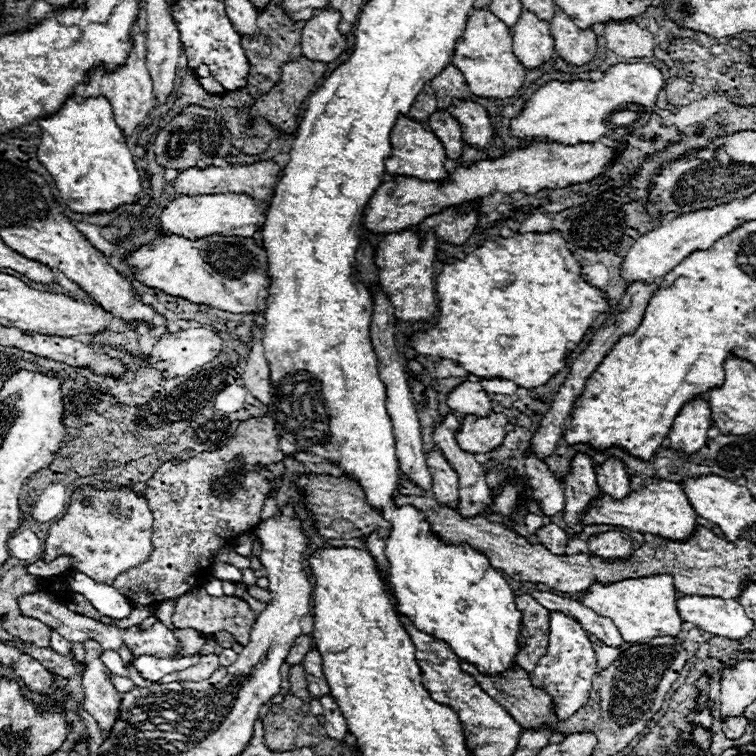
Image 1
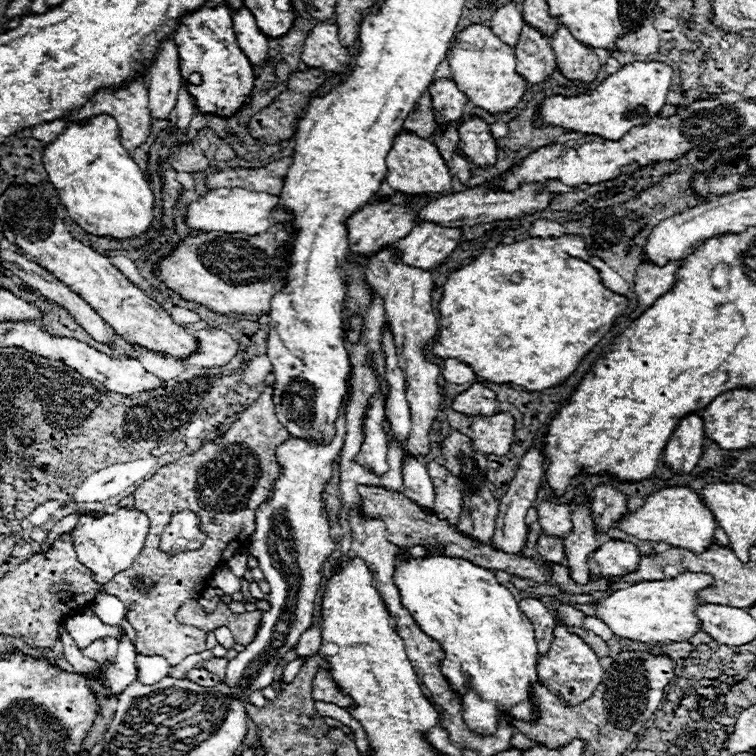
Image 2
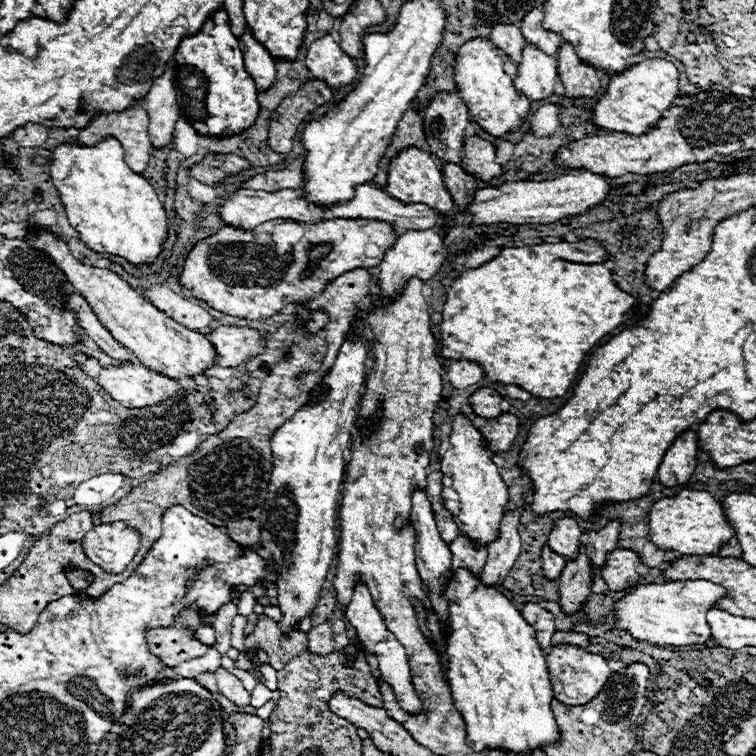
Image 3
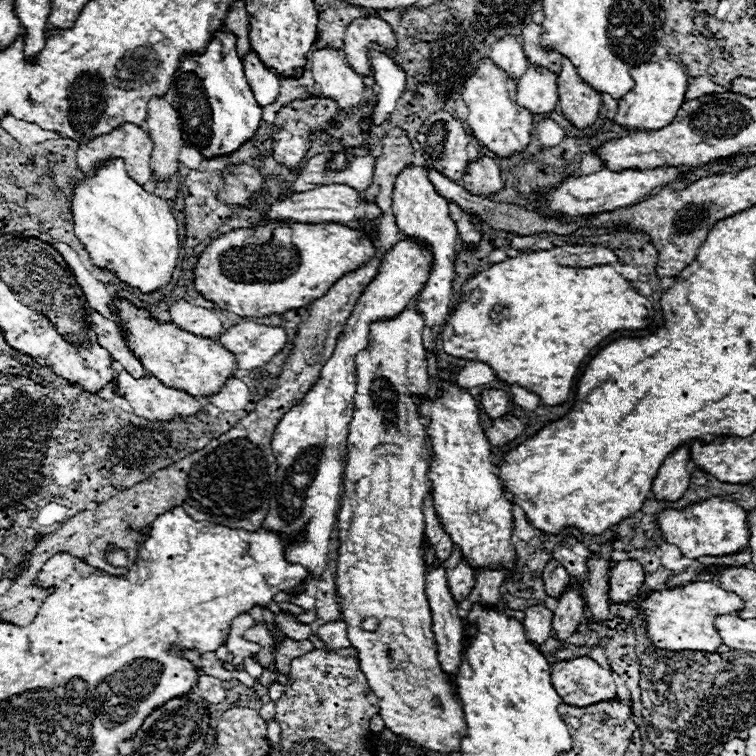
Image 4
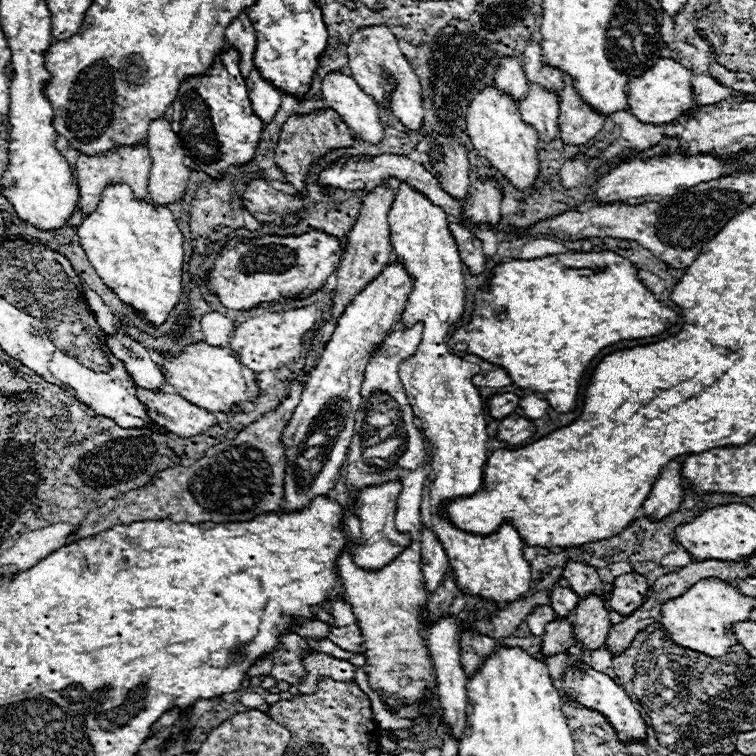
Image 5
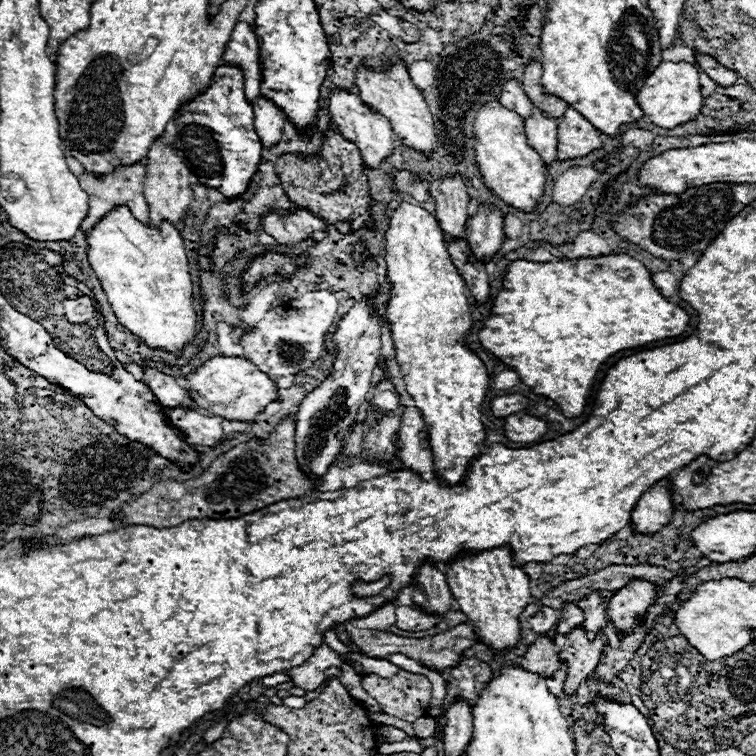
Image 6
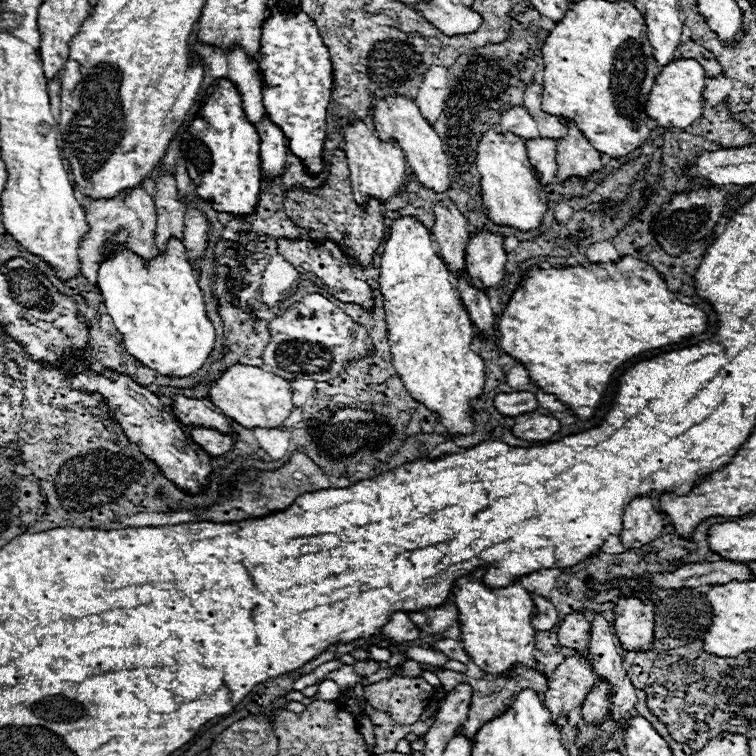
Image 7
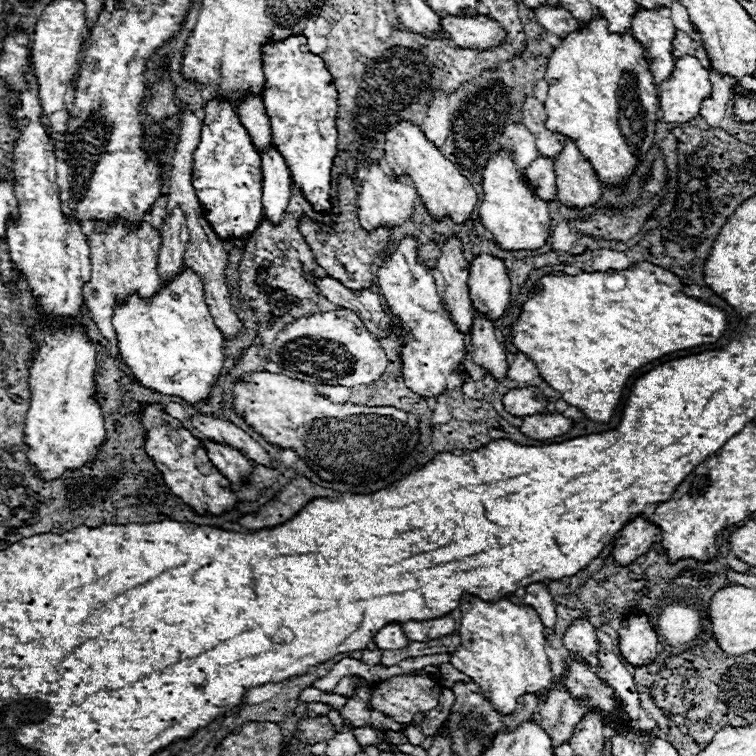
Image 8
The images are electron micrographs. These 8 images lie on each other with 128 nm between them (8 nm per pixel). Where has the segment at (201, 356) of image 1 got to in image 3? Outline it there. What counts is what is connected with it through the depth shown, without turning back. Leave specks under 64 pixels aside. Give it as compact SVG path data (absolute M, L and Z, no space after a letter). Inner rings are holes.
M220 326L208 334L208 340L216 346L216 364L224 368L234 368L248 362L266 346L266 340L256 328L250 326Z

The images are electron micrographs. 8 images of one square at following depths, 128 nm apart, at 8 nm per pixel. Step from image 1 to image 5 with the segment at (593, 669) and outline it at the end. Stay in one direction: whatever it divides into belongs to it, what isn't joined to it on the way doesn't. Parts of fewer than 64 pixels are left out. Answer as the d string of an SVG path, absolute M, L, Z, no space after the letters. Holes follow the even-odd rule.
M576 662L564 676L564 690L570 696L574 696L578 700L578 704L602 712L608 718L608 722L612 722L612 728L616 730L620 742L624 742L624 744L630 742L630 740L642 742L642 744L646 742L646 722L642 720L640 712L634 708L628 694L622 688L618 688L610 676L600 674L600 672L592 670L592 668L588 668L586 664Z

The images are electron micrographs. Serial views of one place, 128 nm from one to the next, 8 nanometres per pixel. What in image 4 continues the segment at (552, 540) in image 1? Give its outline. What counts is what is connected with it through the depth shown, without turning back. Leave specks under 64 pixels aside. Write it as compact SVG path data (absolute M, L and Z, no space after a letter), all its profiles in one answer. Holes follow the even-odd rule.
M556 560L548 562L548 566L544 568L544 574L542 574L542 580L544 580L546 594L552 598L560 598L560 592L564 592L570 586L568 572Z

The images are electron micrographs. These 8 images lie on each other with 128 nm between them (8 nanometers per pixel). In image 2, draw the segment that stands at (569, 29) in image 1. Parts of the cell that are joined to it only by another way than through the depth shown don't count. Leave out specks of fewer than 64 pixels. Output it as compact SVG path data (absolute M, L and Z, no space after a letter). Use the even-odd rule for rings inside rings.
M564 26L556 30L552 36L552 48L558 62L558 70L568 80L580 80L580 82L594 82L598 74L598 56L592 48L578 42Z

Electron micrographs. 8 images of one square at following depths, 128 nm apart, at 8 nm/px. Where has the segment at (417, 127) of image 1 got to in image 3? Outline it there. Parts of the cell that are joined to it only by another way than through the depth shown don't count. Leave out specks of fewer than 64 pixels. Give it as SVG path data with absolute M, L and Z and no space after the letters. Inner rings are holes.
M408 148L402 150L390 164L388 170L388 184L386 184L386 192L392 194L392 198L400 200L400 202L424 202L428 204L432 210L436 210L438 214L444 214L448 218L454 216L454 202L450 192L444 186L442 180L442 172L436 166L436 162L432 160L432 156L428 152L422 152L418 148Z

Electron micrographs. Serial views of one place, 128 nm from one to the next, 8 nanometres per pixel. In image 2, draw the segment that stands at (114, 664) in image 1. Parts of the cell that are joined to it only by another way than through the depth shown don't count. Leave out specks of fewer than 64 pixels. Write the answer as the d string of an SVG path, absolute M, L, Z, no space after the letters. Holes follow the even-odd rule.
M104 638L104 640L92 642L82 652L84 652L86 658L92 658L92 660L96 660L96 662L102 664L102 662L112 662L114 660L116 646L118 646L118 640L116 638Z

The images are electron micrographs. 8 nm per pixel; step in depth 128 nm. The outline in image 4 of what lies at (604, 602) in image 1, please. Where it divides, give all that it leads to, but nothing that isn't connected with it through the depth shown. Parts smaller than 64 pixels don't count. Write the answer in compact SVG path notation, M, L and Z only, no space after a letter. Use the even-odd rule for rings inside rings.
M690 582L674 590L654 590L640 602L640 612L646 614L646 630L654 646L668 650L698 650L716 652L722 638L714 626L716 614L734 614L744 608L744 602L720 588L716 582Z

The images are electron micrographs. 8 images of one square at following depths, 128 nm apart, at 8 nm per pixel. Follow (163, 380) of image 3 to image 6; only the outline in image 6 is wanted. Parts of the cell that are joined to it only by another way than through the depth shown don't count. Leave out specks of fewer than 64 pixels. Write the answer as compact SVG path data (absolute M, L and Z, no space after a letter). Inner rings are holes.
M168 408L166 416L172 426L176 426L184 440L192 446L216 446L224 438L222 420L218 416L208 418L198 414L196 410L184 408Z

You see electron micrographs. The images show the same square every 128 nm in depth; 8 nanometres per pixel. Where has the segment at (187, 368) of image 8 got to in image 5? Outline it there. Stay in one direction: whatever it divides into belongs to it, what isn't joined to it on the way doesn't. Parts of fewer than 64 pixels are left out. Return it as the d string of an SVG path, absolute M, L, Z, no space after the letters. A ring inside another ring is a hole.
M126 184L108 186L94 214L86 216L78 228L78 240L88 256L88 262L94 266L102 282L128 306L136 310L142 320L160 328L182 294L182 264L184 264L184 248L182 248L182 232L166 206L154 208L148 202L138 202L132 196L132 190Z

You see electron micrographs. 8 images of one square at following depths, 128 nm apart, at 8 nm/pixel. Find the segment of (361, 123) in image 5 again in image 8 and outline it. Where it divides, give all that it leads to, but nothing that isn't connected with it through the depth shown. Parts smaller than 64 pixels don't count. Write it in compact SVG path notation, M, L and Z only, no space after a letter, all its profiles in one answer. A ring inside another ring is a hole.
M360 162L360 170L358 170L358 180L360 180L360 188L358 188L358 218L360 218L360 226L366 232L372 232L374 228L394 228L394 226L402 226L406 220L410 220L410 216L416 210L416 190L410 182L410 178L402 178L396 180L390 176L386 176L382 172L380 166L376 164L362 164Z

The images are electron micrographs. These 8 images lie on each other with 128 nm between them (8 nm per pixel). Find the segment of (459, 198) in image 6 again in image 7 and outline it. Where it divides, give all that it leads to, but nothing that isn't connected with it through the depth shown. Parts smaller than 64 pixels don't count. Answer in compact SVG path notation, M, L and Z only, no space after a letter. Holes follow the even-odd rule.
M450 200L438 202L434 212L436 224L432 228L432 234L438 254L446 260L448 270L458 276L460 272L466 272L464 256L468 246L468 222Z

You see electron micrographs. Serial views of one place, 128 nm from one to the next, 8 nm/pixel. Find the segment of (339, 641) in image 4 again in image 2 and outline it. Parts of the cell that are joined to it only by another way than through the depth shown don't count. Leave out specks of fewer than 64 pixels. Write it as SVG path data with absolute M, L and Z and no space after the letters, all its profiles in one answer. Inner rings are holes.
M310 626L298 640L296 652L300 656L312 656L320 650L320 646L322 646L322 630L318 626Z

